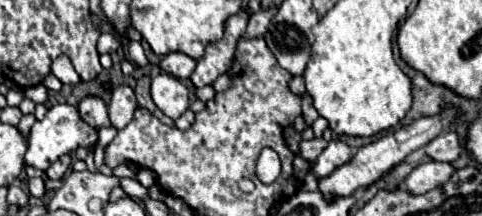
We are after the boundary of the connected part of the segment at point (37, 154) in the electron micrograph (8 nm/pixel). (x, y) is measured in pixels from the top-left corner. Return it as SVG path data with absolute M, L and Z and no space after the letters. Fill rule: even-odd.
M55 104L49 108L45 118L41 122L35 122L31 132L29 132L29 150L25 154L25 162L29 166L35 166L39 170L47 170L51 162L55 162L59 156L69 154L77 150L79 146L87 148L89 152L89 164L93 156L93 146L97 144L97 130L89 128L85 120L81 120L81 114L77 112L77 106L71 104Z

